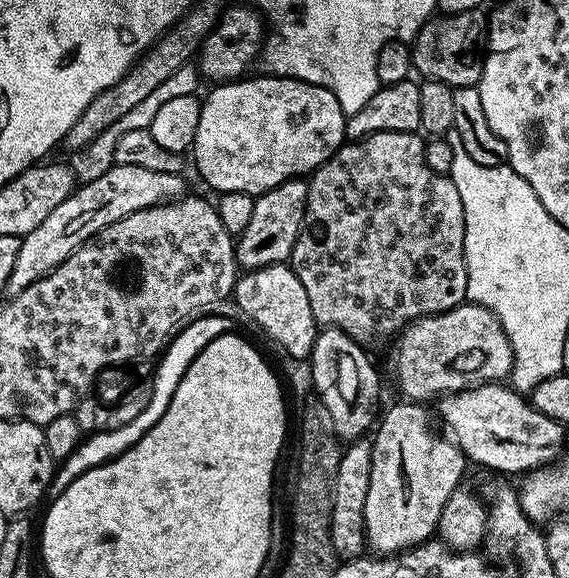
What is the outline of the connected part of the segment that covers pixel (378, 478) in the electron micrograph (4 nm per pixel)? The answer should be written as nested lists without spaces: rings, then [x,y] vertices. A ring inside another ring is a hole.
[[[402,404],[406,405],[394,405],[383,417],[381,414],[372,433],[372,479],[368,479],[364,519],[367,546],[378,555],[400,553],[403,549],[431,540],[438,528],[440,511],[444,511],[444,503],[448,503],[448,495],[463,484],[462,472],[468,468],[466,457],[457,444],[445,436],[442,438],[434,434],[425,404]]]

